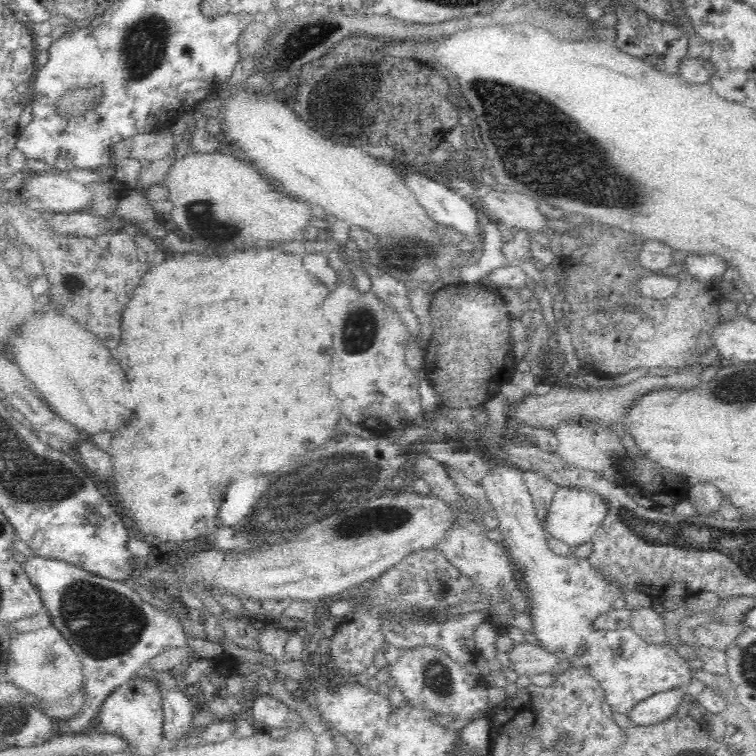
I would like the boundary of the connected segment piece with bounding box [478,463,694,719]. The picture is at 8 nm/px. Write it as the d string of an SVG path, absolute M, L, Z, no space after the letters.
M509 463L500 464L498 467L492 468L492 472L486 474L486 478L484 478L482 484L480 485L480 490L478 492L484 502L488 505L488 508L491 512L492 521L494 522L495 533L499 536L501 540L503 540L503 544L508 546L509 553L513 558L516 566L518 566L518 570L524 584L526 586L527 592L529 592L529 596L531 598L531 610L526 621L526 625L524 626L524 635L527 637L537 641L539 644L546 646L546 648L550 649L552 653L556 653L556 656L563 661L563 664L569 663L582 663L582 665L586 665L588 667L588 671L592 673L592 675L596 676L600 681L600 685L604 689L606 698L608 699L608 704L611 706L611 710L614 714L622 719L624 714L628 712L633 706L636 706L638 702L656 694L660 691L667 691L670 689L674 689L676 687L686 687L691 688L694 682L694 676L691 672L690 668L688 668L688 663L683 655L682 649L677 644L671 643L651 643L642 638L640 638L638 632L634 630L620 630L620 640L616 638L616 640L604 640L606 636L604 634L600 634L600 631L604 631L604 629L599 629L595 627L594 620L597 616L604 614L606 611L610 610L614 606L618 606L622 602L627 600L627 595L624 592L624 589L618 583L614 583L609 580L604 574L599 573L595 567L593 567L587 557L586 551L580 553L571 553L568 551L555 551L553 547L550 546L549 541L546 539L546 532L544 527L540 524L538 518L538 511L536 510L536 503L534 503L534 499L532 498L532 493L530 493L530 489L526 484L526 479L524 479L523 471L519 468L516 468Z

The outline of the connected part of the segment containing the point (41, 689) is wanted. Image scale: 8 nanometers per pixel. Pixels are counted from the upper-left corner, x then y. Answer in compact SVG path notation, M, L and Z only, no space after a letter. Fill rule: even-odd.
M54 625L17 633L9 648L6 679L48 700L50 707L62 711L68 696L82 690L83 673L75 650Z

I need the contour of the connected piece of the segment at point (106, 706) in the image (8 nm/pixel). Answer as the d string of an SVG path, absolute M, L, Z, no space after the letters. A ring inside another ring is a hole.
M134 673L126 682L115 686L98 707L98 720L102 728L122 734L134 744L134 748L142 754L151 754L160 750L163 743L163 708L157 684L150 678L140 677Z

